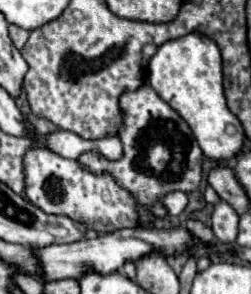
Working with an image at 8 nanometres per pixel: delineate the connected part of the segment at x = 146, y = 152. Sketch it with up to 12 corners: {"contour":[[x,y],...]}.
{"contour":[[156,90],[120,98],[124,156],[108,172],[158,218],[158,198],[202,180],[202,150]]}

